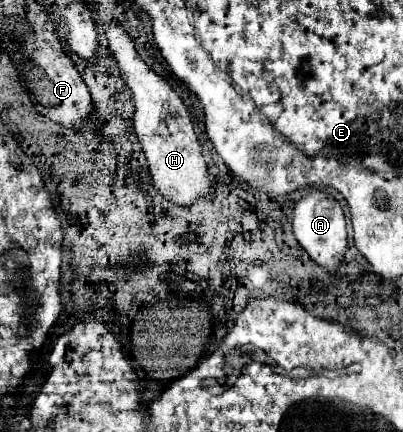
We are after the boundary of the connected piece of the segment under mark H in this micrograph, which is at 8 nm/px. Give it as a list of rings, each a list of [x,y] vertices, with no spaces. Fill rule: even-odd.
[[[113,23],[107,29],[107,39],[113,57],[121,67],[121,75],[127,87],[133,91],[135,133],[147,157],[155,189],[175,205],[193,205],[199,197],[205,197],[211,191],[211,177],[207,163],[201,155],[201,145],[193,131],[187,107],[183,105],[181,97],[171,89],[171,85],[163,77],[153,73],[145,65],[145,61],[141,61],[139,53],[135,51],[133,39],[127,37],[127,31],[123,27]]]

